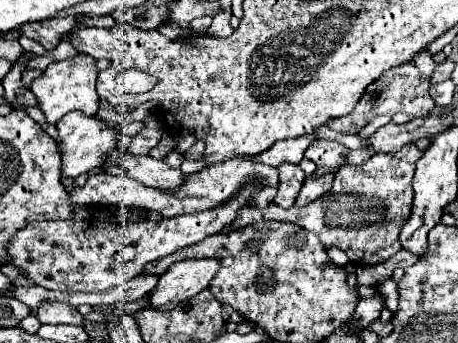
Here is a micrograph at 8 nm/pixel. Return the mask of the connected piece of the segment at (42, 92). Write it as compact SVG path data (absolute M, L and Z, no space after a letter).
M78 55L76 59L58 61L46 67L46 71L32 81L30 91L36 95L40 111L46 115L48 125L54 125L60 117L64 117L70 111L82 111L84 115L96 115L98 111L98 93L96 93L96 77L98 69L94 65L92 57Z

